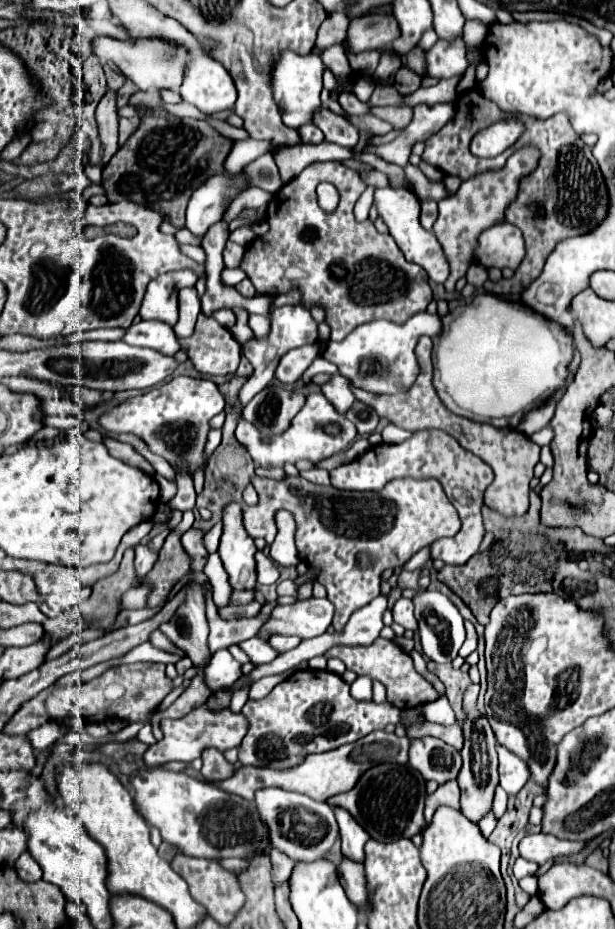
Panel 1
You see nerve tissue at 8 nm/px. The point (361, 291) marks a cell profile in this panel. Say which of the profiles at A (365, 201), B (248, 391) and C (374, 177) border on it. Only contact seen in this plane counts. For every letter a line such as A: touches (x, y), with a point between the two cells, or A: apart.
A: touches (354, 206)
B: touches (303, 307)
C: touches (363, 179)

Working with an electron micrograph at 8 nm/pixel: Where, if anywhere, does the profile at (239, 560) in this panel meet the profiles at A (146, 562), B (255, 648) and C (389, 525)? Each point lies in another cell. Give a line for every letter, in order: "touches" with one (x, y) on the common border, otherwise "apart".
A: apart
B: apart
C: touches (243, 524)

